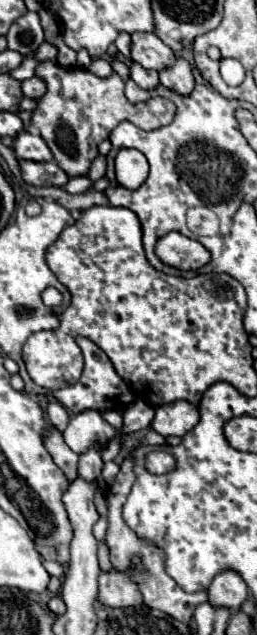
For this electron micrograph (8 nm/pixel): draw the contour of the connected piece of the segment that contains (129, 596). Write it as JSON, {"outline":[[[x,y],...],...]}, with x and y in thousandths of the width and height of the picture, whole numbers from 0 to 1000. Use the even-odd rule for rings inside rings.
{"outline":[[[440,898],[385,907],[385,948],[432,957],[490,957],[553,953],[556,943],[494,904]]]}

